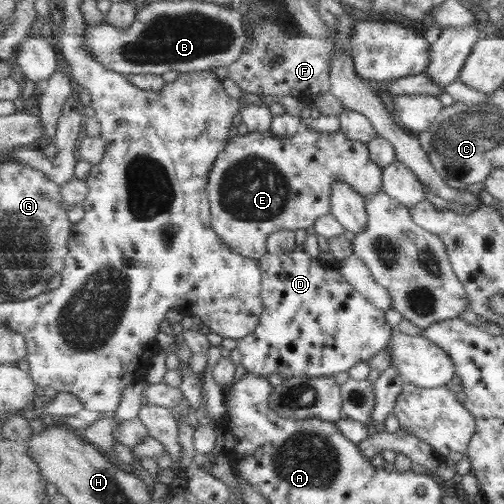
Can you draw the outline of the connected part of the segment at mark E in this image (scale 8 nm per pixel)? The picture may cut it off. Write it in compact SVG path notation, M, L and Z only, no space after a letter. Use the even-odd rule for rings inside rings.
M304 127L289 137L279 137L271 129L267 132L248 131L244 135L236 134L230 138L210 175L208 194L212 226L232 251L259 260L267 254L269 237L273 234L283 230L314 228L323 216L331 215L336 183L344 183L353 188L367 202L367 199L383 191L383 178L384 168L371 159L368 144L349 138L340 130L327 133Z

